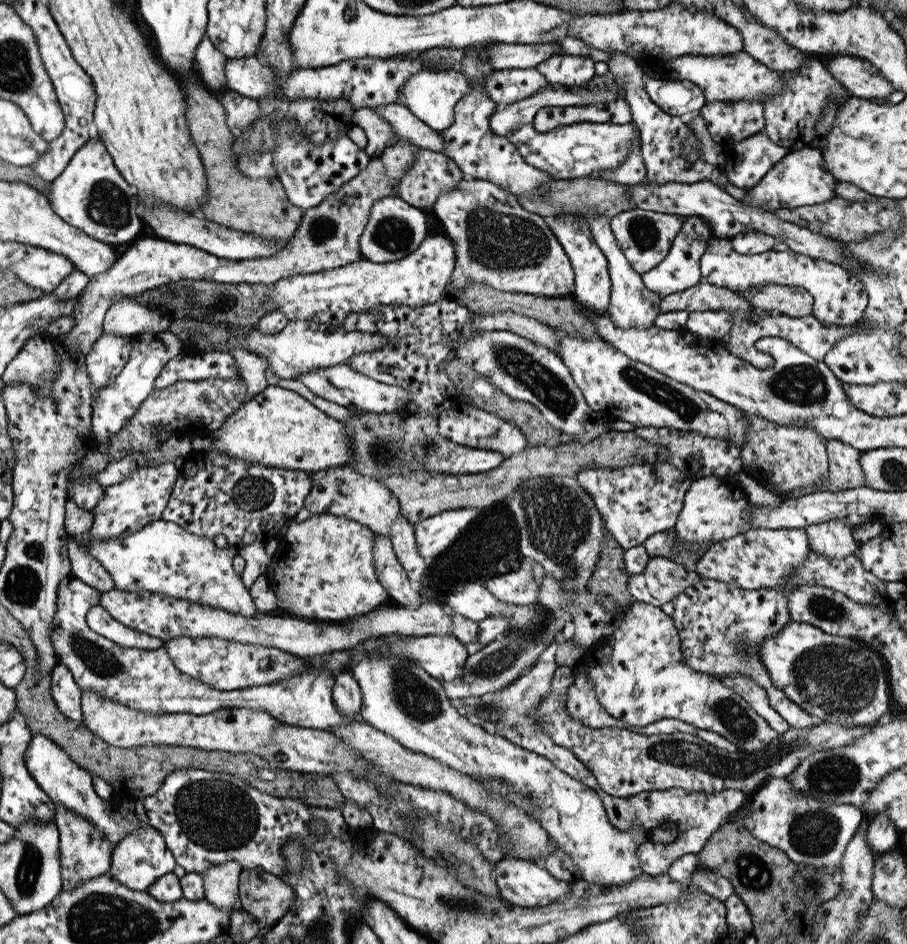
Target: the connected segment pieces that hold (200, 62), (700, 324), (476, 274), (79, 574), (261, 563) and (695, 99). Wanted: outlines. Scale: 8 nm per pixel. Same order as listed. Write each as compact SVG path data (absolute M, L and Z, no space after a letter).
M205 36L197 46L194 68L197 69L203 84L212 93L222 92L224 86L227 86L226 61L227 56L224 56Z
M703 311L689 314L684 330L700 340L720 340L734 324L734 317L726 311Z
M462 179L455 189L442 191L430 209L455 252L455 265L446 284L446 287L451 286L453 294L468 286L471 280L476 286L487 284L492 289L508 293L552 298L567 298L574 293L575 272L568 255L547 225L546 217L521 208L516 196L506 188L484 179Z
M76 539L69 541L71 575L101 593L115 588L108 571Z
M259 542L244 543L236 547L237 554L243 561L242 583L249 590L249 586L256 582L256 578L268 572L269 562L272 558L265 551L264 545Z
M644 78L644 90L652 102L673 117L683 118L686 113L706 106L703 90L690 81L668 81L665 78Z

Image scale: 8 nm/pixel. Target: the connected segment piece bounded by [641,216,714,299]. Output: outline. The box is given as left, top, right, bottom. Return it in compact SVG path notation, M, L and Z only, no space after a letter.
M697 216L685 217L668 254L652 270L641 274L643 283L664 299L703 282L699 262L713 237L712 227L706 219Z

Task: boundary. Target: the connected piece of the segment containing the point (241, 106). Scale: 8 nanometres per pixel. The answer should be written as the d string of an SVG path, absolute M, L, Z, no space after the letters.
M228 90L219 101L224 107L228 126L234 130L238 131L252 126L263 116L262 107L256 101L244 97L234 90Z

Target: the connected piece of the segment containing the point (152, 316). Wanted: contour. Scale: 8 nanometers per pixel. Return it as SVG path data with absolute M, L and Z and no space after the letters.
M132 300L116 302L108 308L103 322L103 333L135 339L145 334L160 334L172 324L172 319L160 311L142 308Z

